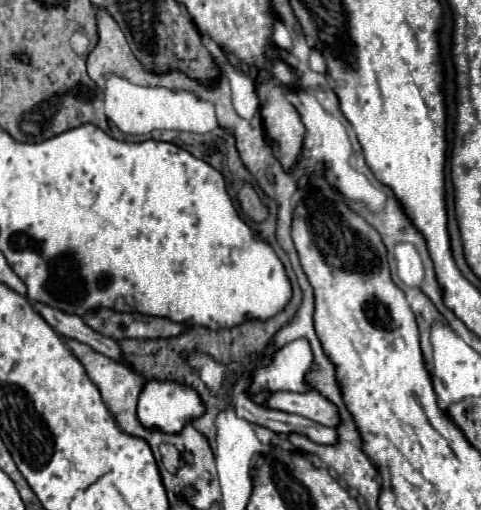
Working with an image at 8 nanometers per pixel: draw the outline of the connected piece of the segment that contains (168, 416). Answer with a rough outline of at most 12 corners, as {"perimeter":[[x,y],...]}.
{"perimeter":[[153,379],[139,421],[179,433],[205,407],[191,387]]}

